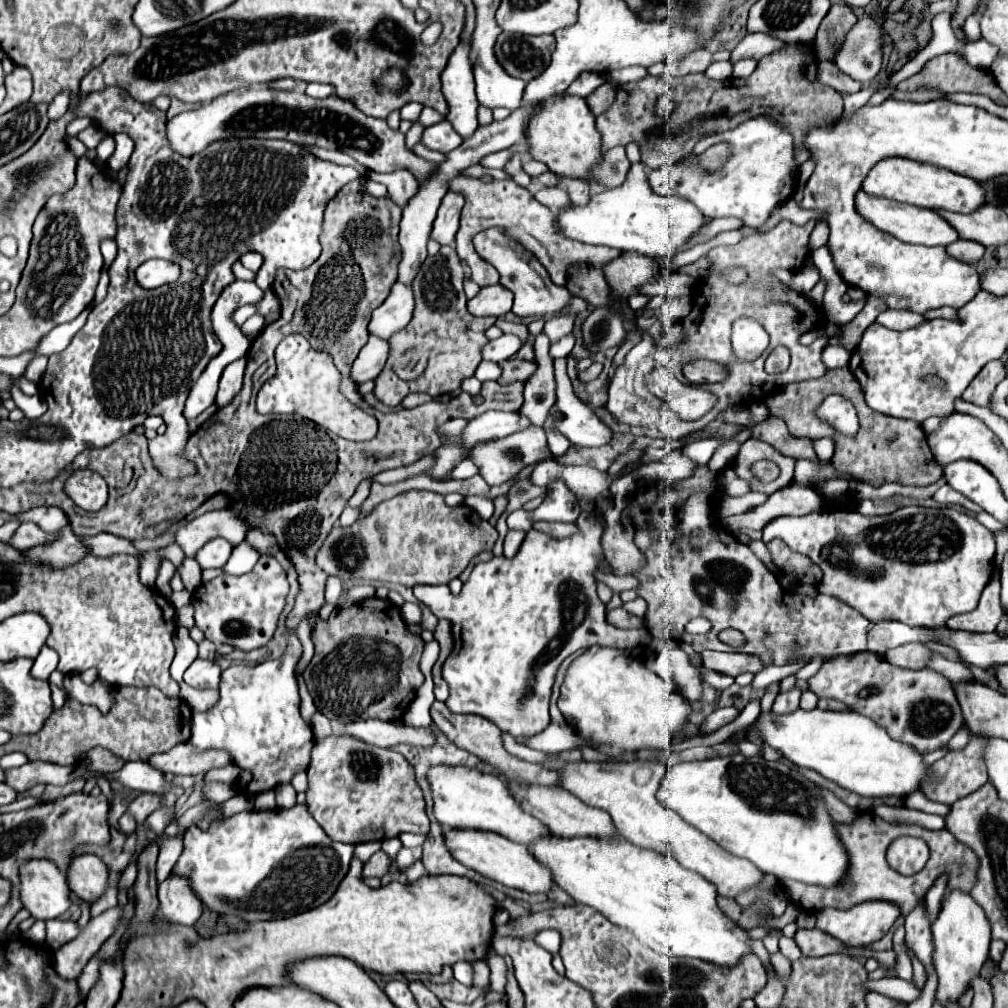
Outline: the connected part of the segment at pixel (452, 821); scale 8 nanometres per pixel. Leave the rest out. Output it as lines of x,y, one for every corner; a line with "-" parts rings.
432,766
428,772
428,780
434,796
434,816
444,828
488,830
520,844
530,844
532,840
550,836
546,824
538,822
538,818
526,814
518,806
500,776
482,774
464,766

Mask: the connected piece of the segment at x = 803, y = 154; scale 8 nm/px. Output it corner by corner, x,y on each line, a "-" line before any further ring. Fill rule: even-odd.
788,44
782,50
768,54
766,58
760,58
754,73
743,79
743,82
736,78
716,82
706,78
704,74
686,74
668,80
648,74
642,80
622,84
618,86
616,102
602,116
596,118
596,126
604,140
602,150
610,150
614,146
626,146
628,142
638,142
642,150
642,162
648,164
650,170
654,170
664,164
676,164
678,158
692,152
694,144
702,136
724,132
758,114
768,114
778,122
782,122
784,126
788,126
788,130
794,134
796,162
802,164
810,158
810,150
806,150
804,144
806,132
814,128
828,128
834,126
834,122
838,122
842,114
842,94
836,92
834,88
824,86
818,80
818,60
810,46
-
662,94
670,94
674,98
676,112
672,112
670,118
656,118
654,114
654,102
-
622,112
636,112
636,114
624,116
-
640,112
652,112
652,114
640,116
-
660,124
666,124
672,130
664,130
662,134
652,134
652,130
656,130
656,126

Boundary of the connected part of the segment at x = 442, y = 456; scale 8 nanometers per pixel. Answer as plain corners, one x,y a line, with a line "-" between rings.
446,446
446,450
438,450
436,456
436,464
432,470
428,470
430,476
434,476
436,480
448,480
448,472
462,460
462,450
458,450
458,446

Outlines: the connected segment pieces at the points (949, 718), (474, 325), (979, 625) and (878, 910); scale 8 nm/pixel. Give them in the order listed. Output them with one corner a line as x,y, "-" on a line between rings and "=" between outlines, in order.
858,652
850,656
840,654
826,660
820,670
808,678
808,688
818,698
840,700
850,710
872,718
876,724
884,726
892,738
912,744
920,754
934,752
948,744
948,740
964,724
962,708
948,678
930,668
908,670
892,666
872,652
=
442,246
436,256
428,256
422,264
418,276
412,282
416,308
414,316
404,330
392,334
390,338
390,354
400,354
412,350
412,346
428,350
428,366
424,374
412,382
400,380
392,368
392,362
384,366
380,376
376,378
374,394
380,402
388,406
398,406
408,394
412,392
426,392
430,396
450,394
462,386
464,378
474,376
476,366
480,364
480,348
484,346
484,330
490,328
496,318
476,318
466,310
466,296
464,296
464,270
460,266
458,254
450,246
=
992,578
986,586
980,604
968,614
958,614
946,622
948,628
958,628
966,632
994,632
1002,618
1000,608
1000,580
=
872,900
872,902
856,904
848,910
838,910
838,908
818,910
816,912
816,928
830,934
836,940
840,940
848,948
866,948
872,942
886,936
886,932
892,928
892,924
898,916
900,916
900,910
896,904
884,902
884,900

